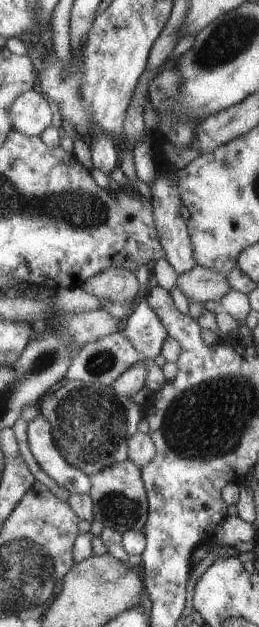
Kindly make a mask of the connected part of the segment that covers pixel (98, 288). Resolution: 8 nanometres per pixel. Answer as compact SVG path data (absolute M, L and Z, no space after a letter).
M110 266L83 282L83 292L107 301L131 303L139 290L136 276L126 268Z

